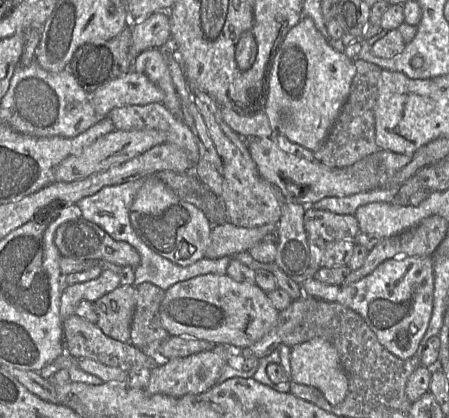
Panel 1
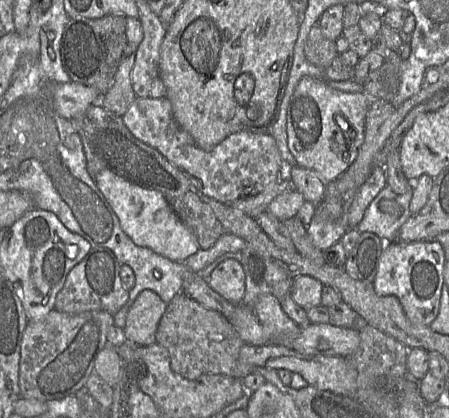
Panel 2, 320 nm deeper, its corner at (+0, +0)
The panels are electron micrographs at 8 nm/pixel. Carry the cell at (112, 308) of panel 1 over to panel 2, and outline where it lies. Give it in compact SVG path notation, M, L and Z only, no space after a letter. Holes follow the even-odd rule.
M143 290L131 305L123 328L126 342L134 343L138 346L148 346L155 342L159 321L163 316L167 304L151 290Z

